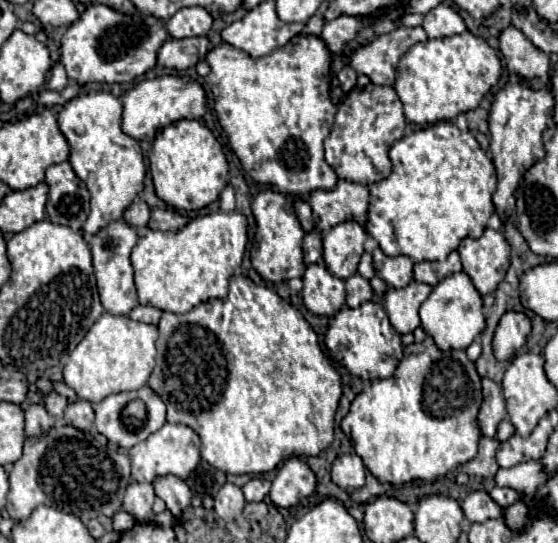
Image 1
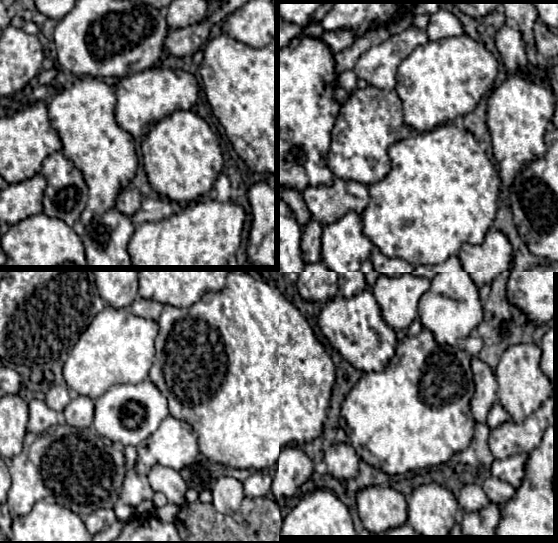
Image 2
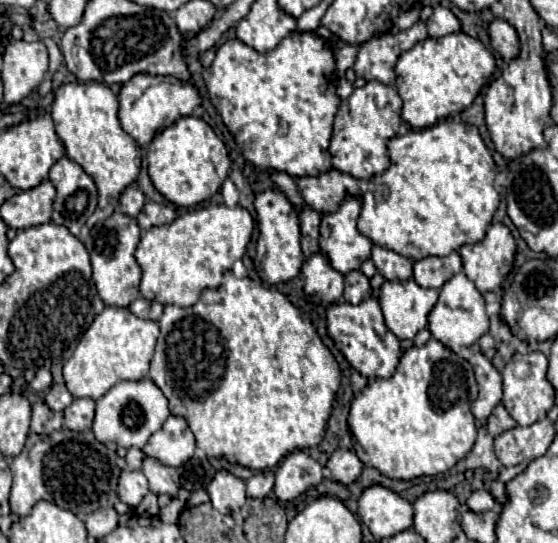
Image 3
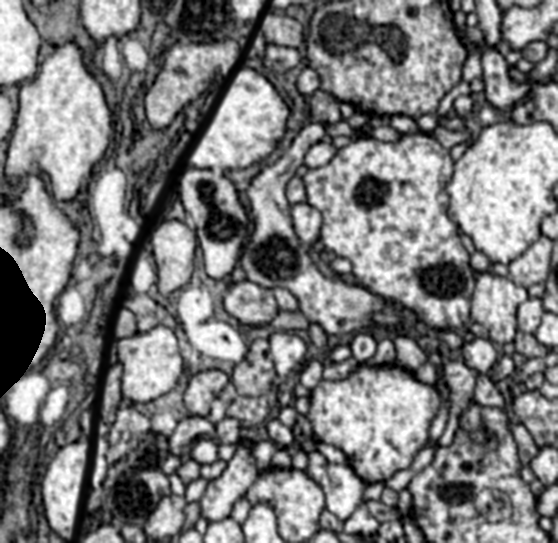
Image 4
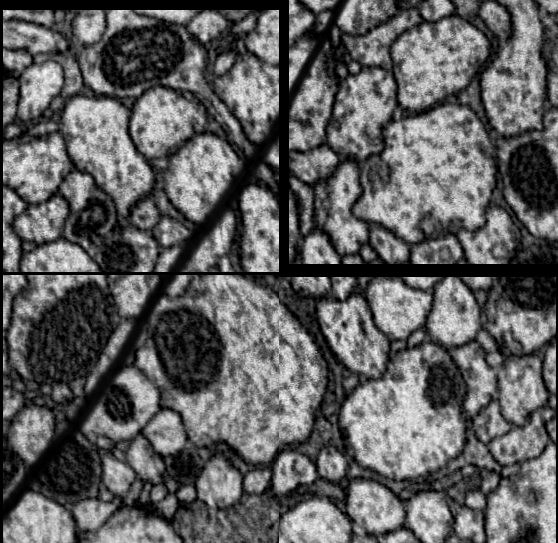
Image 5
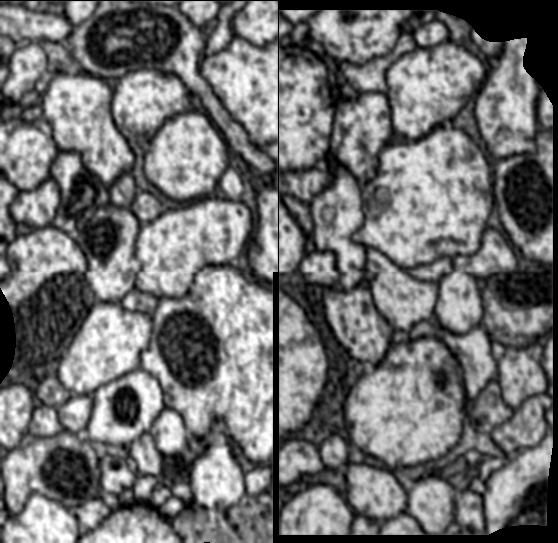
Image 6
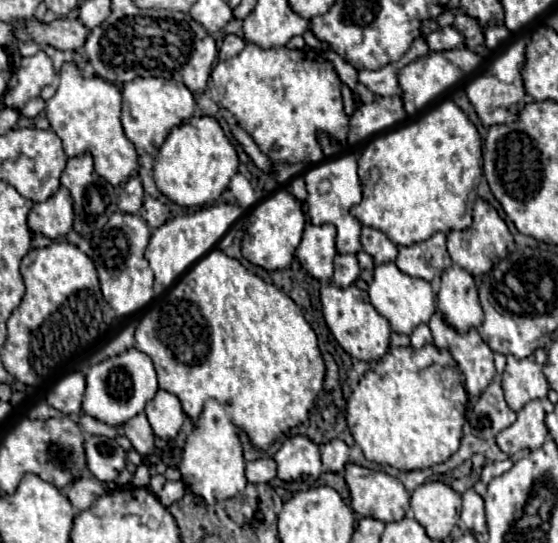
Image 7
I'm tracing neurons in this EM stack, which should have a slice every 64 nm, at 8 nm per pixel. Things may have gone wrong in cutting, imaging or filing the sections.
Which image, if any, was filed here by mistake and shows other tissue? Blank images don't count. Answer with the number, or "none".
4

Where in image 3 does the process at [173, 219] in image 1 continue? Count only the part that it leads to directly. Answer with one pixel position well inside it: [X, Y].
[153, 215]

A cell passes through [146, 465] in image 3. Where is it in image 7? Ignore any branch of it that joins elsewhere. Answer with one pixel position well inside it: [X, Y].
[138, 430]

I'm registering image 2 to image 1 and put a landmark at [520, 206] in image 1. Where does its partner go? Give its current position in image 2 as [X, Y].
[520, 210]

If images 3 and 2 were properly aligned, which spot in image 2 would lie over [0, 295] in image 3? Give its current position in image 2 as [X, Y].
[0, 292]

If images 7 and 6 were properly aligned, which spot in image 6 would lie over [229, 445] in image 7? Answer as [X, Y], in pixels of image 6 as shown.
[231, 454]

